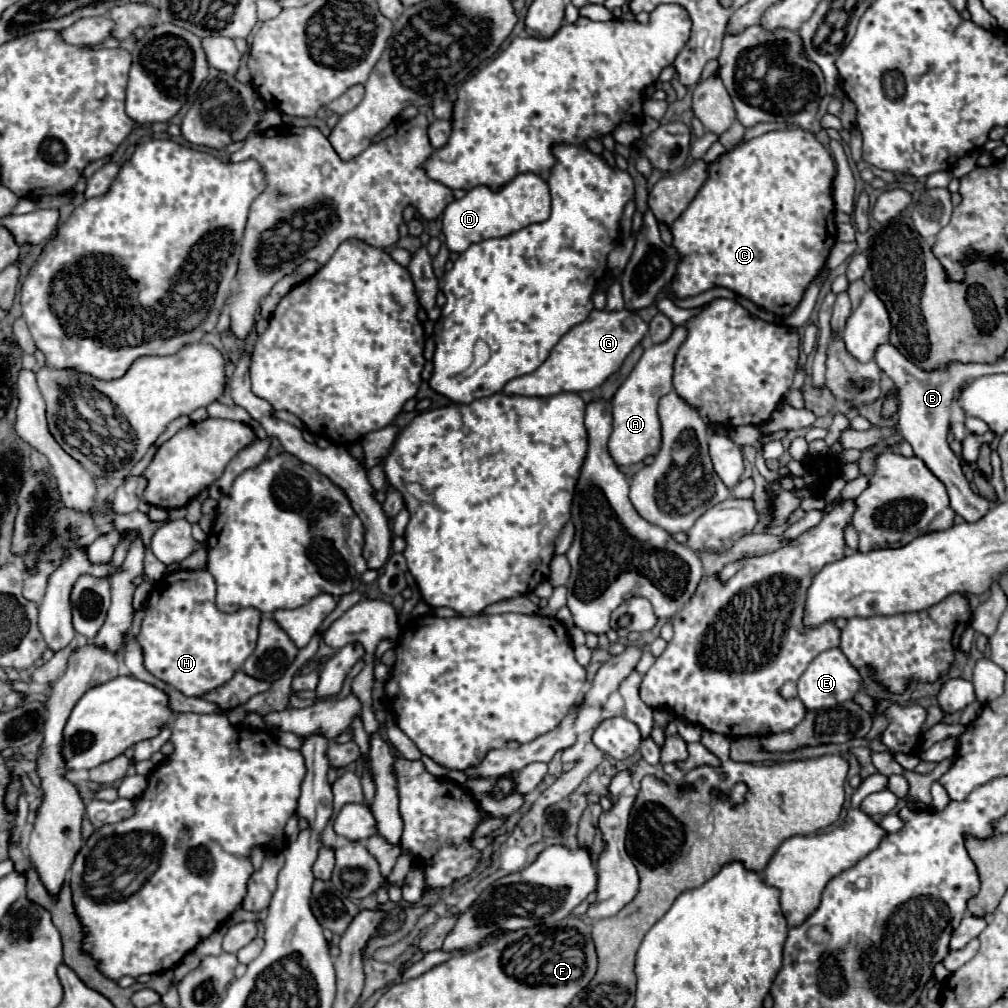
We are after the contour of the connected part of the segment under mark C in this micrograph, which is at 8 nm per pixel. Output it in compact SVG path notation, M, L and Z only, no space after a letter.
M784 129L784 131L770 131L764 133L760 137L754 137L738 147L734 147L732 151L726 151L722 157L718 157L714 163L708 165L708 179L702 185L702 189L698 191L698 195L694 197L694 201L688 205L688 209L674 221L672 225L672 237L674 237L674 247L678 251L678 255L682 255L682 263L678 263L678 271L672 279L672 289L676 293L678 299L686 299L686 297L694 297L700 295L712 287L726 287L732 289L736 295L742 295L750 301L754 301L756 305L764 307L766 311L778 315L778 317L788 317L796 305L802 299L804 289L810 285L810 281L820 273L820 269L824 267L828 253L836 241L836 223L834 223L834 199L832 199L832 175L836 173L836 165L832 155L828 153L828 149L810 133L810 131L802 131L802 129Z

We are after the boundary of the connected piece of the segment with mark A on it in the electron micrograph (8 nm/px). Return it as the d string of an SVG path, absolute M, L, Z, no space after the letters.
M678 325L674 327L670 339L644 349L636 367L632 369L628 379L622 383L622 387L612 397L614 423L612 423L612 435L608 441L608 449L610 449L612 459L618 465L634 465L660 451L662 429L660 429L660 419L658 419L656 409L658 409L660 397L672 391L672 365L674 365L678 347L686 341L686 335L688 335L688 329L684 325Z

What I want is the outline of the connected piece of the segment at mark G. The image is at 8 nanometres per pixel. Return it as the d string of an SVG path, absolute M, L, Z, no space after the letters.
M592 309L588 319L572 327L550 351L550 357L530 375L522 375L506 383L504 393L508 395L526 395L526 397L550 397L562 391L582 393L600 387L610 375L614 375L632 349L648 333L648 323L644 323L632 311L598 311Z

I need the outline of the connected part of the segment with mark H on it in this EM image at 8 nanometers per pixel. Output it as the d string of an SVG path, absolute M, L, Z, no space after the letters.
M206 569L168 573L156 583L142 631L136 637L144 653L146 671L190 697L200 697L226 683L242 669L258 639L260 611L248 607L236 613L220 613L214 605L214 595L214 577Z

